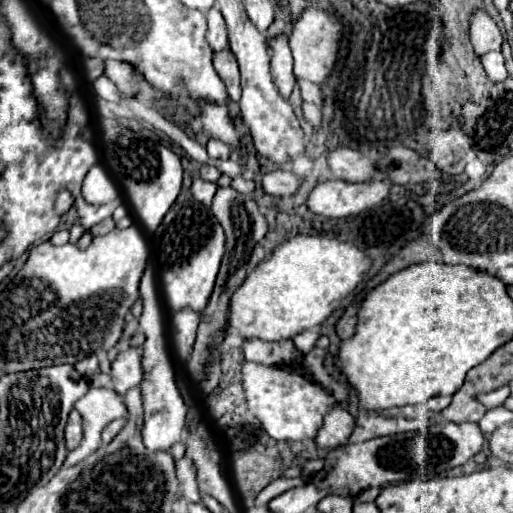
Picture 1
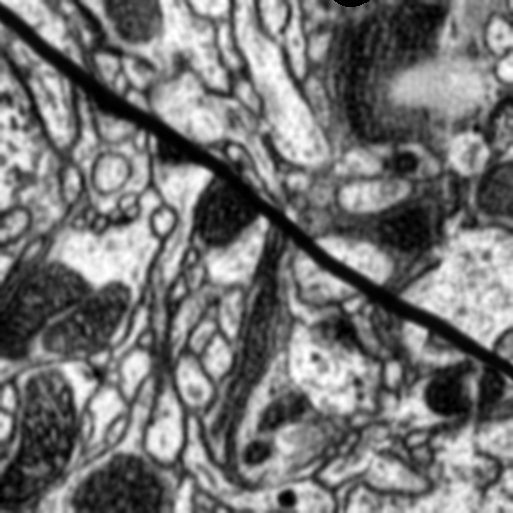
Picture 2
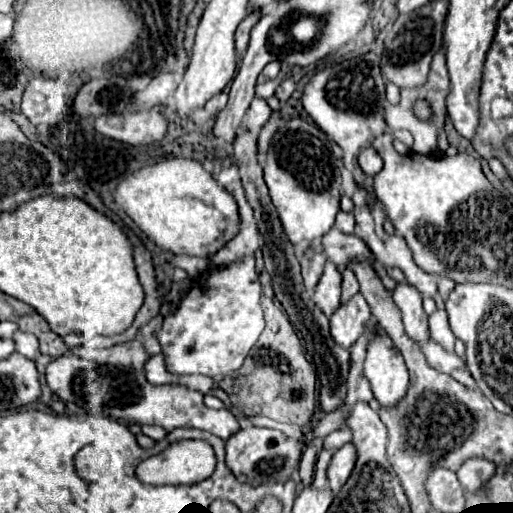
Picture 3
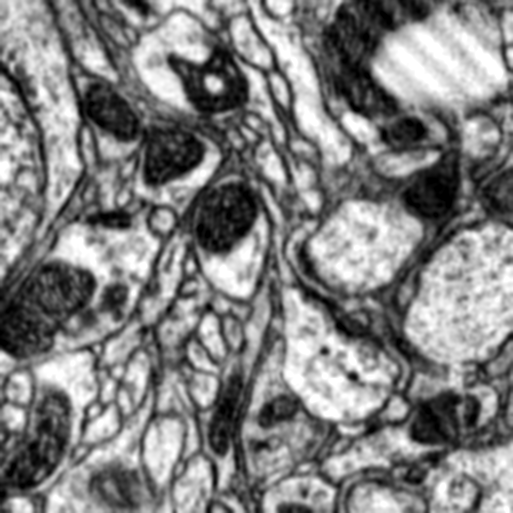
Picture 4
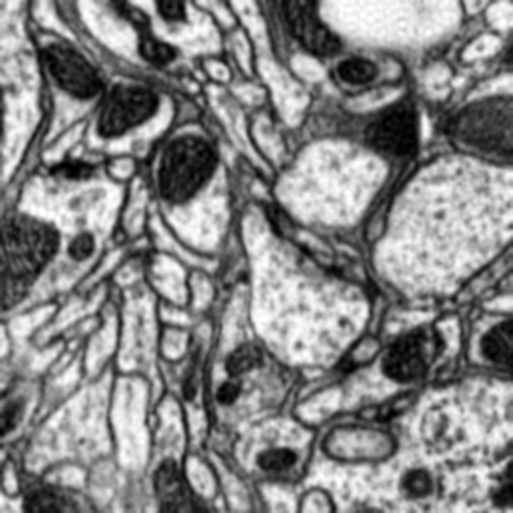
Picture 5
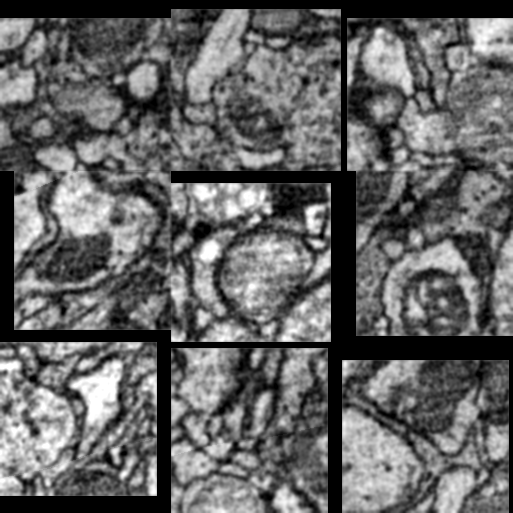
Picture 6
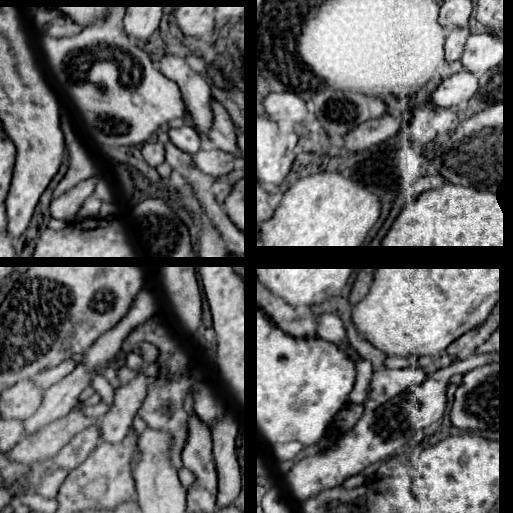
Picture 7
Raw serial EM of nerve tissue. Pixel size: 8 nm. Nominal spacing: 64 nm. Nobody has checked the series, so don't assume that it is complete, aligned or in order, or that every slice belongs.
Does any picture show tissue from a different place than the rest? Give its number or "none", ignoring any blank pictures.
6

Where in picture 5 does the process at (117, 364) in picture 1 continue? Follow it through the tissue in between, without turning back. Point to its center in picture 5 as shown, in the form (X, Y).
(101, 347)

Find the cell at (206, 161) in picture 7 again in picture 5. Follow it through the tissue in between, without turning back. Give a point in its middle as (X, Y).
(252, 96)

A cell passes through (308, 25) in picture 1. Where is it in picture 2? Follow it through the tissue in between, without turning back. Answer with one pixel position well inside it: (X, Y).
(319, 43)

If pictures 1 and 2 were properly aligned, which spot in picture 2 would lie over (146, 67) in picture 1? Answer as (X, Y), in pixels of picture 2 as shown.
(163, 72)

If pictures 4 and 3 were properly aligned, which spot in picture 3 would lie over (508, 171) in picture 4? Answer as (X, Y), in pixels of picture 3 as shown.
(21, 145)

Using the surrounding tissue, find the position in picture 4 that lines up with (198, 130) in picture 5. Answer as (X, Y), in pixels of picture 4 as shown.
(239, 184)

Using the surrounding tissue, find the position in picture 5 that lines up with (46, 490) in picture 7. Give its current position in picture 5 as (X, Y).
(27, 431)

